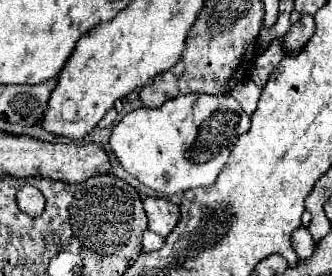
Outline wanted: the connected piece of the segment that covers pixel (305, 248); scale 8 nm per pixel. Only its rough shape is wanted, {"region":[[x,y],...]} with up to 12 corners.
{"region":[[297,228],[291,236],[301,258],[313,256],[315,242],[307,228]]}

